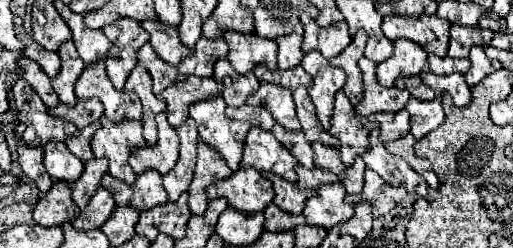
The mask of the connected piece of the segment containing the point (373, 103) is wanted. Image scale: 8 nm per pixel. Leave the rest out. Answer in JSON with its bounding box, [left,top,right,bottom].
[355,57,409,117]

